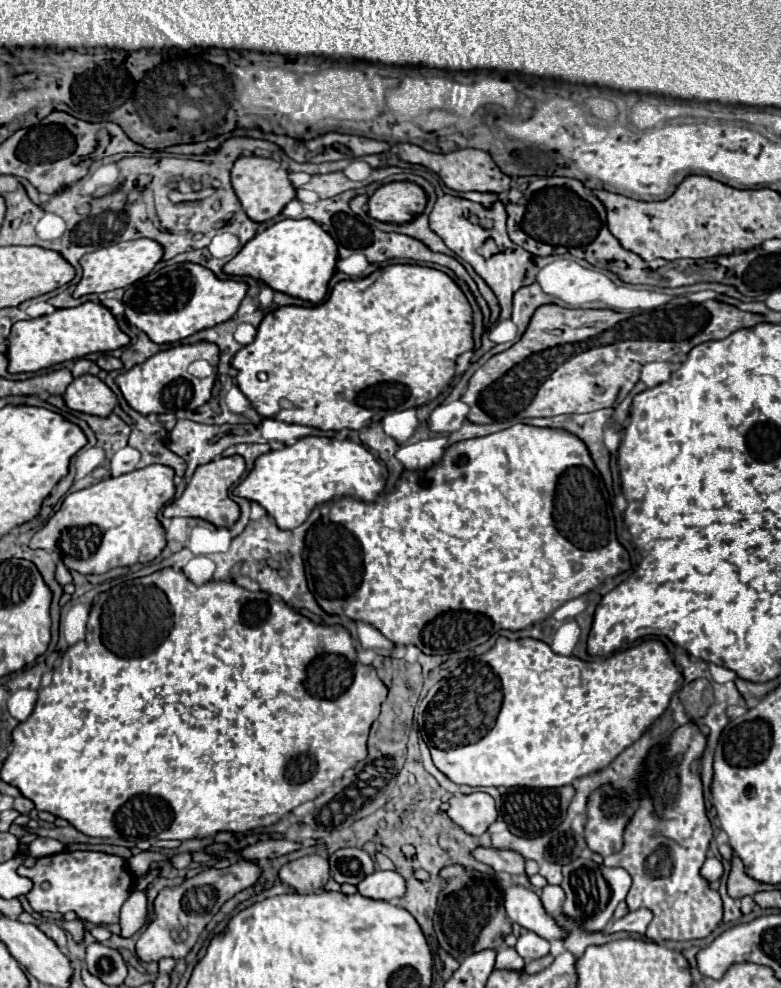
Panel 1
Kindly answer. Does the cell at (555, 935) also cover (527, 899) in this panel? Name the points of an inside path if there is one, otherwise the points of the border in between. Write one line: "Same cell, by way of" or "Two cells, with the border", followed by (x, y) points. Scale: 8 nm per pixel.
Same cell, by way of (539, 918)

